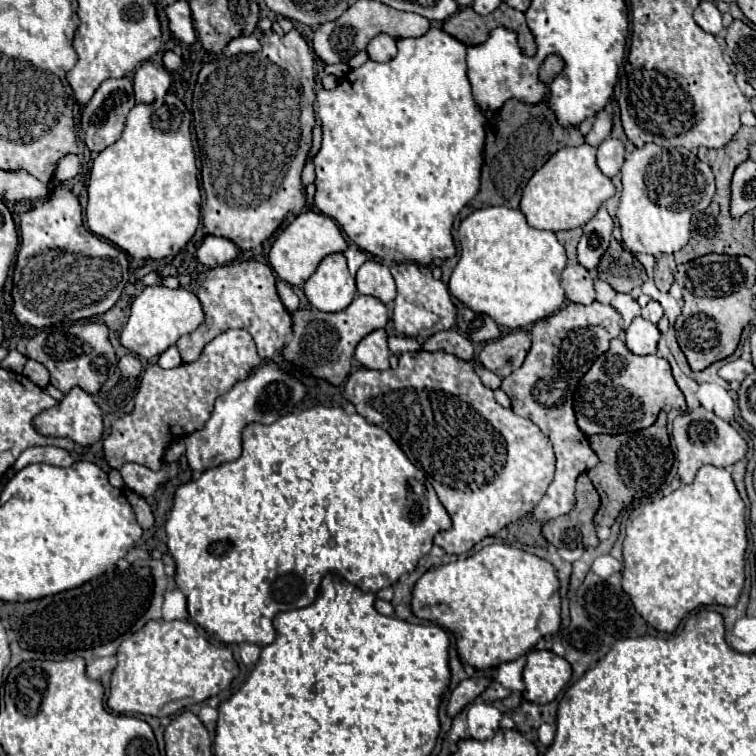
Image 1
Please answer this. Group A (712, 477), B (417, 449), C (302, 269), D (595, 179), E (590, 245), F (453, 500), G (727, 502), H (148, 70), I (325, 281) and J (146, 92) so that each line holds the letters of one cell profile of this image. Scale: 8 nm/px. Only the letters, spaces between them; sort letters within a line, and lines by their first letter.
A G
B F
C
D
E
H J
I

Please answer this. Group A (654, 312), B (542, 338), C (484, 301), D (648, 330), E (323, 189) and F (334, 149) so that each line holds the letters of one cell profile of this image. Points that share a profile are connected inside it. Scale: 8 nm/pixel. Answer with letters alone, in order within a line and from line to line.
A
B
C
D
E F

